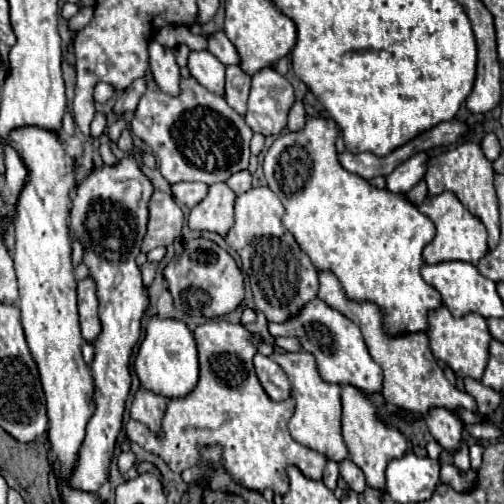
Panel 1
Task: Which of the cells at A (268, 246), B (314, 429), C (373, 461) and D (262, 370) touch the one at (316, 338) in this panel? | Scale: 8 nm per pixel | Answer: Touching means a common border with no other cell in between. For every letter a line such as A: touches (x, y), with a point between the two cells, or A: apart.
A: touches (295, 315)
B: touches (318, 372)
C: touches (355, 388)
D: apart

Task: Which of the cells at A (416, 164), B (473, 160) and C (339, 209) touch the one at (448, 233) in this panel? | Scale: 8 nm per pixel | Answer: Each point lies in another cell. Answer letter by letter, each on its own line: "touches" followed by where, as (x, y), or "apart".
A: apart
B: touches (467, 210)
C: touches (434, 231)

